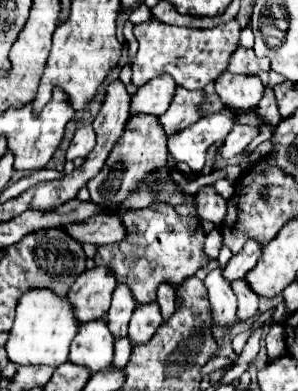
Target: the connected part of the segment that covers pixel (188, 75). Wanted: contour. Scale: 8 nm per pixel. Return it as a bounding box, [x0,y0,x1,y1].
[131,18,241,90]

